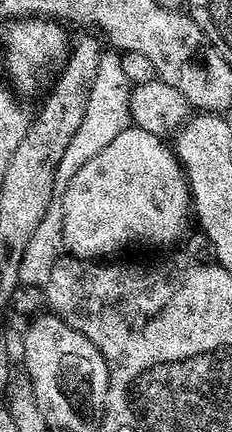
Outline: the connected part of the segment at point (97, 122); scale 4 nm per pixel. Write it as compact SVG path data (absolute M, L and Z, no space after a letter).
M106 51L103 57L100 59L100 67L97 68L96 79L92 80L90 94L94 97L94 103L92 103L92 101L87 101L87 106L90 109L90 111L88 111L88 119L90 119L90 121L86 121L86 123L84 123L84 133L82 133L81 127L80 133L75 133L76 139L78 139L80 143L76 143L76 141L70 141L72 142L72 147L67 147L67 149L63 151L60 162L61 168L64 167L67 169L67 171L78 169L82 164L92 159L92 157L98 152L102 151L104 147L108 146L108 143L111 143L112 139L115 139L116 135L120 135L122 131L127 129L127 126L131 124L131 88L132 86L130 80L128 79L128 75L124 75L124 67L122 66L121 56L119 56L117 52Z

